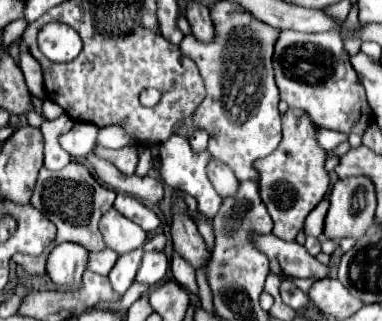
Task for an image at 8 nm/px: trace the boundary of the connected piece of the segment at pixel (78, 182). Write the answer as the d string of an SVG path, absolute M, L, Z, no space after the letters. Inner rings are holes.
M71 162L59 172L43 168L39 172L39 180L35 184L35 192L31 198L31 206L39 208L57 226L55 244L75 242L83 244L89 252L101 252L107 248L103 242L103 234L99 232L99 220L103 218L107 208L113 206L113 202L115 192L97 184L95 178L89 174L89 170L79 162Z

